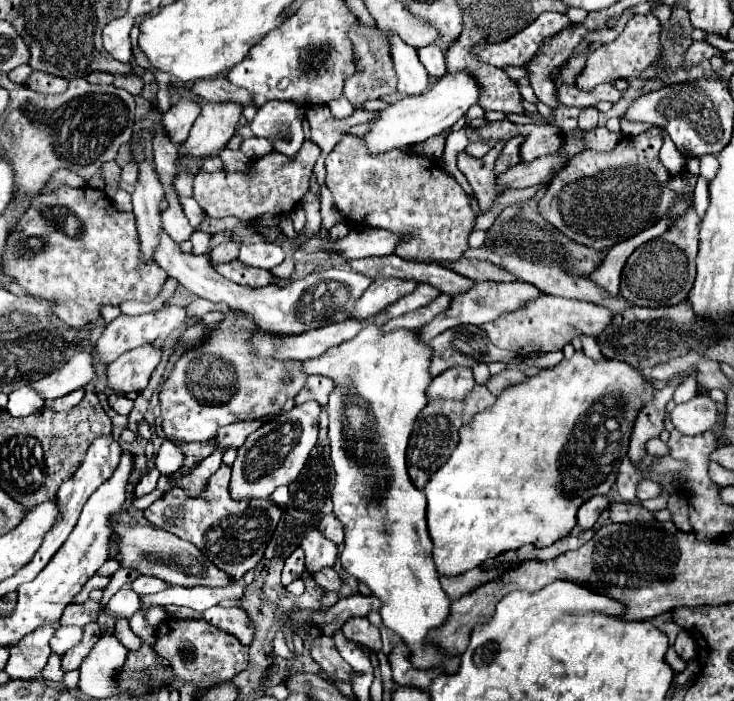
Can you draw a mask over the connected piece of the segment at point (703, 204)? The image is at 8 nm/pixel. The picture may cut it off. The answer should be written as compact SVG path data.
M699 177L697 185L695 185L695 193L693 193L693 207L697 211L697 215L703 219L709 207L709 197L707 197L707 181L703 181L703 177Z

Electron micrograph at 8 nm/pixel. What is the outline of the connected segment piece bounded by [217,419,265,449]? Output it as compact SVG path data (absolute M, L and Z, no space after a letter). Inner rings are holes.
M255 419L255 421L245 421L245 423L235 423L235 425L227 425L223 429L219 429L217 439L219 445L217 449L229 449L229 447L241 447L247 439L249 433L253 433L255 429L259 429L265 423L265 419Z

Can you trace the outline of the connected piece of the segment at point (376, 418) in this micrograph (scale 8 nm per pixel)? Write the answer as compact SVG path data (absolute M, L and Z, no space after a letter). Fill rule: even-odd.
M375 325L365 327L357 337L337 345L335 349L325 351L317 359L309 359L303 365L303 371L309 375L323 375L335 381L341 387L341 409L327 409L329 415L329 441L331 441L331 461L335 469L335 487L333 487L333 513L343 523L345 529L345 547L341 553L343 569L353 575L357 581L365 583L375 597L381 599L381 617L383 625L401 637L401 641L411 651L413 667L433 669L441 667L445 675L457 673L459 657L441 657L435 645L427 645L427 635L431 629L441 627L451 609L449 595L441 589L439 573L433 563L433 541L427 533L425 521L425 493L419 491L407 473L405 451L407 441L415 423L417 413L427 403L427 387L433 381L429 373L429 361L433 349L429 343L421 341L419 331L415 329L395 329L383 333ZM349 395L357 395L357 403L349 403ZM365 467L379 467L387 475L375 477L365 473Z

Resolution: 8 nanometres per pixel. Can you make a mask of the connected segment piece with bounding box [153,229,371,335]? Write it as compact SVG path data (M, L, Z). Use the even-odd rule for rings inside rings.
M161 229L159 245L155 249L153 259L171 275L175 277L189 293L209 299L213 303L227 303L231 309L247 313L255 319L257 327L265 333L281 333L281 335L297 335L307 333L309 329L317 329L329 323L341 323L349 319L353 313L353 305L361 291L371 285L371 279L365 275L357 275L353 271L343 269L329 269L325 273L311 273L299 281L289 281L285 287L267 285L261 289L253 289L247 285L237 285L225 277L221 277L207 261L207 255L189 255L183 253L175 241Z

